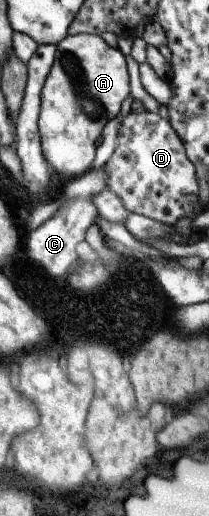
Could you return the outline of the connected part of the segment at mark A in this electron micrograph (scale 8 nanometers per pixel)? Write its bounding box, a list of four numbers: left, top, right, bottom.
[38,34,132,179]

